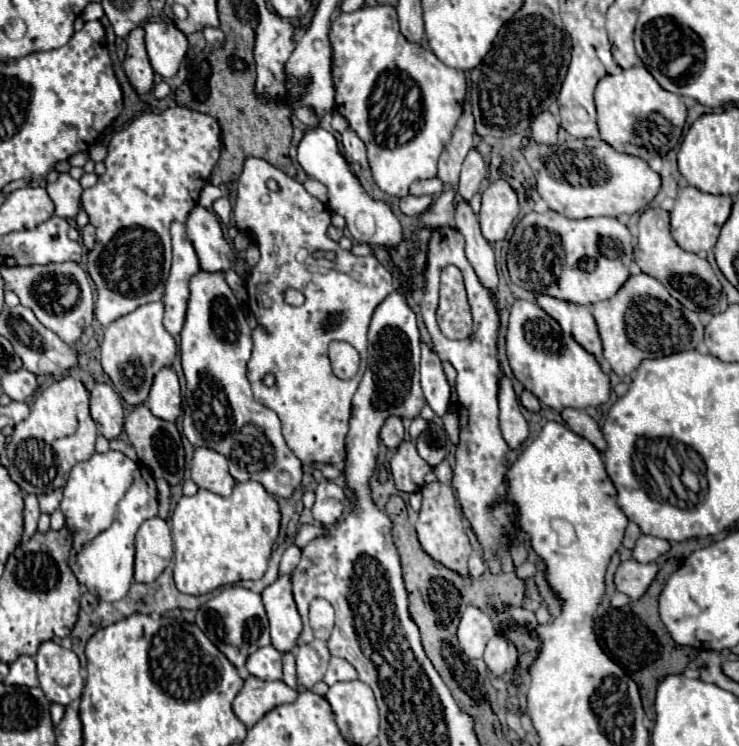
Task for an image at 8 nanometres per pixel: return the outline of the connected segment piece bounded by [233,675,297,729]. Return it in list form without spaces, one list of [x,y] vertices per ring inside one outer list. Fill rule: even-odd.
[[[247,677],[243,689],[233,701],[233,711],[247,729],[255,725],[263,715],[279,705],[289,705],[297,699],[297,691],[287,687],[283,681],[261,681],[257,677]]]

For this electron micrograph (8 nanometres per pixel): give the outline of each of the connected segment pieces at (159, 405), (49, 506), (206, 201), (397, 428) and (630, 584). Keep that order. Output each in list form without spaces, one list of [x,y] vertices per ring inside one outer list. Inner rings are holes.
[[[163,367],[151,385],[147,407],[151,413],[165,421],[175,421],[181,413],[181,387],[173,367]]]
[[[53,491],[51,495],[41,495],[41,497],[39,497],[41,513],[47,513],[47,515],[51,515],[55,509],[59,509],[61,497],[63,497],[63,493],[61,493],[61,491]]]
[[[207,181],[207,185],[203,187],[203,201],[199,201],[199,203],[203,203],[203,207],[205,207],[205,209],[211,209],[211,205],[213,205],[213,201],[215,201],[215,199],[229,197],[229,195],[231,195],[231,191],[229,191],[227,187],[213,185],[211,181]]]
[[[397,415],[387,417],[387,421],[381,429],[381,441],[391,449],[395,449],[403,441],[403,421],[401,421],[401,417],[397,417]]]
[[[635,559],[623,561],[615,573],[615,587],[619,593],[625,593],[631,601],[637,601],[647,591],[649,583],[657,575],[657,571],[659,571],[659,567],[655,563],[643,565]]]

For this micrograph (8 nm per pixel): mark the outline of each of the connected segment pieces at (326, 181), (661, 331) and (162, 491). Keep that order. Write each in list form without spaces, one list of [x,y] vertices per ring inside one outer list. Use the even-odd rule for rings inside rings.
[[[311,127],[299,143],[297,161],[303,171],[311,177],[321,181],[329,191],[329,209],[343,215],[347,221],[347,229],[355,241],[361,243],[379,243],[387,247],[395,247],[403,239],[403,229],[399,219],[393,215],[389,205],[383,201],[375,201],[359,183],[359,179],[351,173],[345,157],[339,153],[337,141],[331,133],[319,127]]]
[[[645,273],[631,275],[611,299],[595,303],[593,317],[603,341],[603,357],[619,377],[631,375],[645,359],[697,349],[703,341],[703,325],[699,315],[687,311],[685,317],[683,305],[673,299],[657,279]]]
[[[163,479],[156,480],[159,512],[158,516],[161,519],[169,517],[169,505],[171,505],[171,489],[169,484]]]

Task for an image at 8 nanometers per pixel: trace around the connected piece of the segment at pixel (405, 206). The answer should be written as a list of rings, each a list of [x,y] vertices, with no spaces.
[[[403,197],[399,201],[399,209],[403,215],[409,215],[409,217],[417,217],[421,215],[423,211],[427,211],[427,207],[431,205],[431,197]]]

